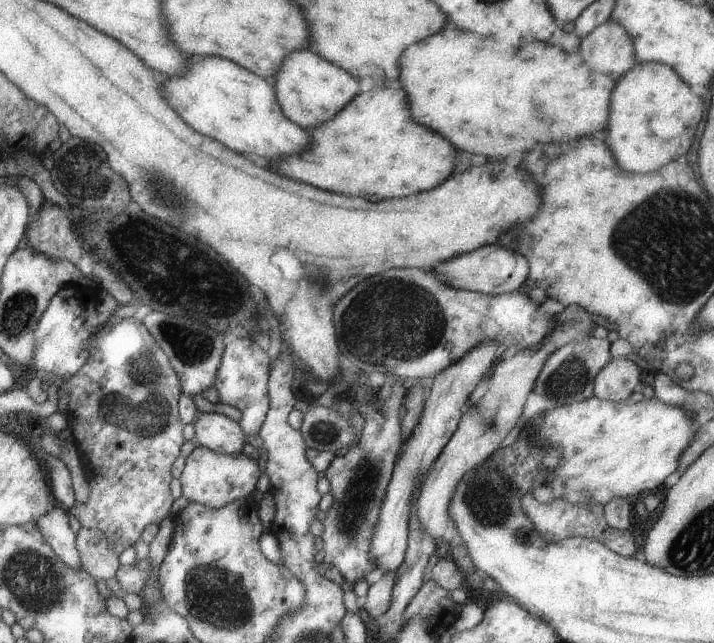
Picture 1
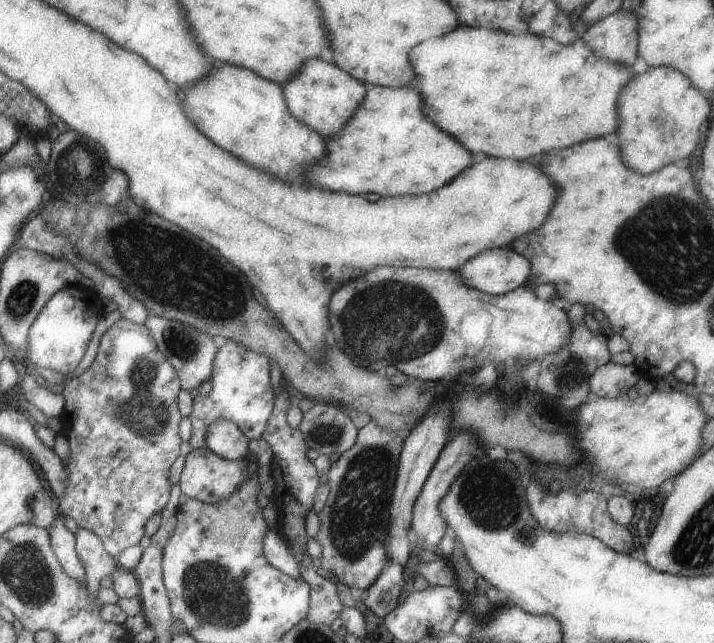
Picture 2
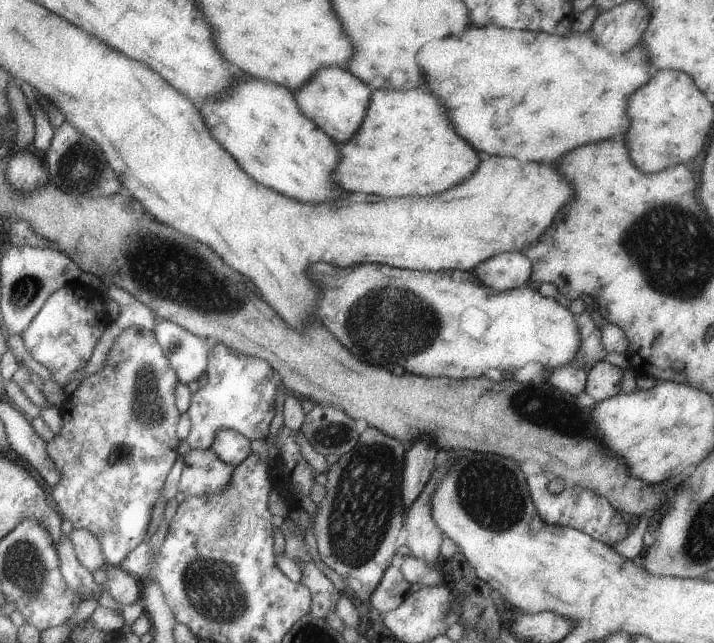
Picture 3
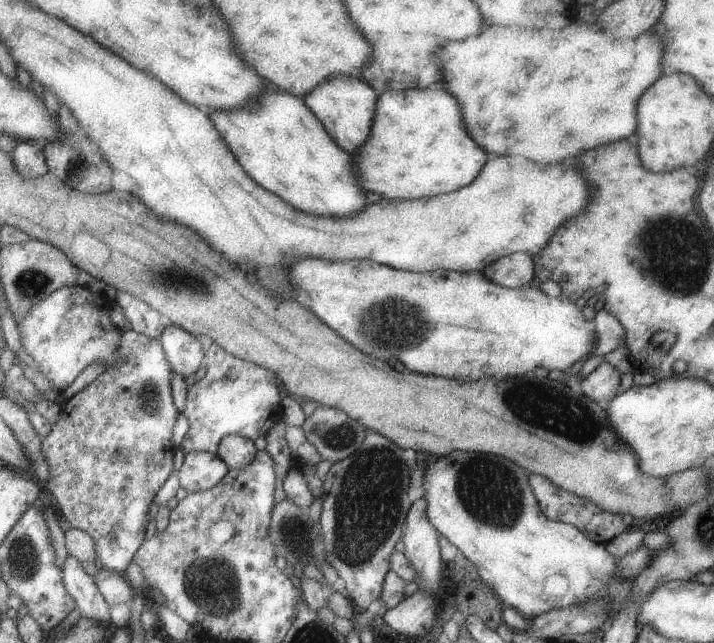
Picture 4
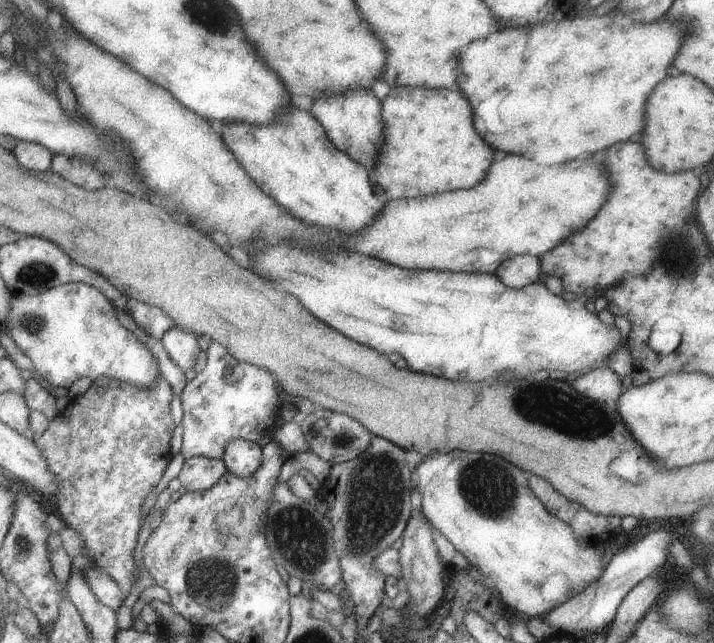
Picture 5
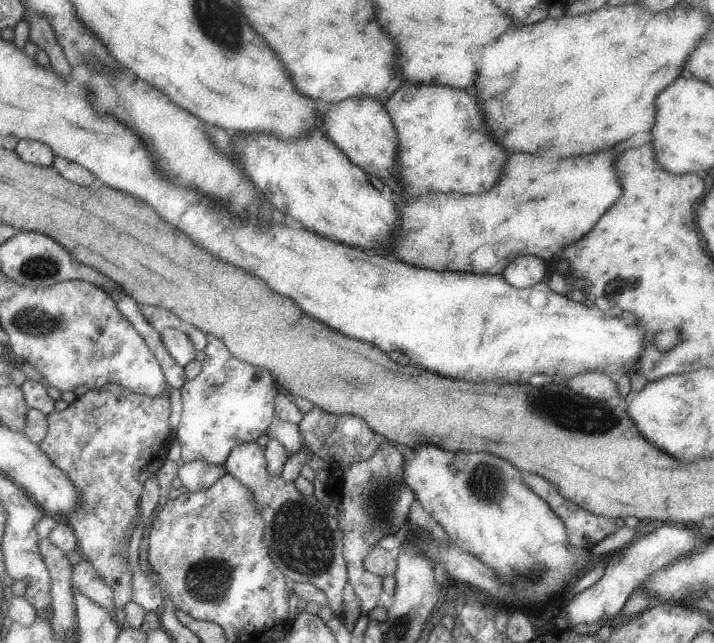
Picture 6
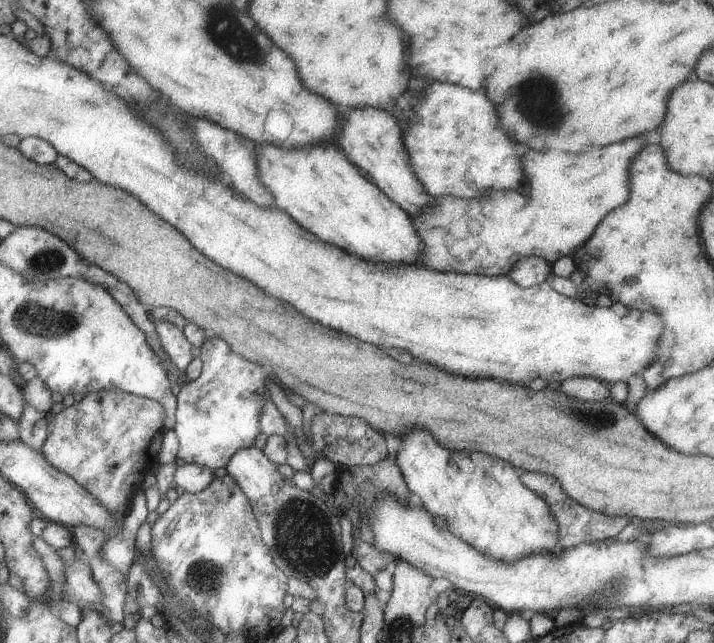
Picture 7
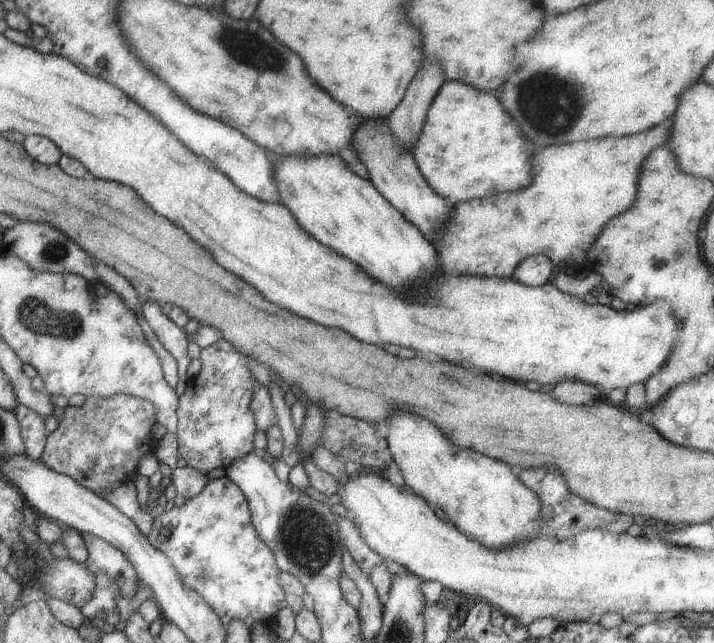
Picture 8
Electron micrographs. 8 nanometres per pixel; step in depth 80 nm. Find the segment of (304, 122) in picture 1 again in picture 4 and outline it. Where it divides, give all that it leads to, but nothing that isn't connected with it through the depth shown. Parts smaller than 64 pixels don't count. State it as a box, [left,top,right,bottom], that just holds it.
[304,76,377,157]

